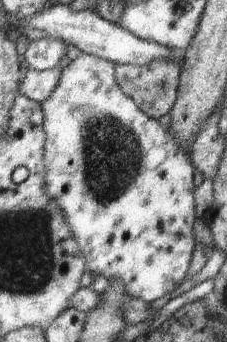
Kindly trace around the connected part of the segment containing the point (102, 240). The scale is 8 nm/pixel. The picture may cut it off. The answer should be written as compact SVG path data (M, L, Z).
M82 53L79 57L70 62L62 69L61 79L53 95L42 103L44 111L44 128L46 131L45 165L47 165L47 175L45 175L45 193L63 209L63 215L85 255L87 271L94 275L101 275L107 280L115 279L123 285L125 293L131 298L145 302L155 301L158 297L163 297L165 293L173 291L187 275L189 261L191 261L195 239L193 239L193 221L195 221L195 202L193 201L193 166L189 161L189 155L175 145L175 139L169 131L165 131L157 120L151 119L148 115L129 99L121 91L116 79L113 79L113 67L109 60L95 57L87 53Z

